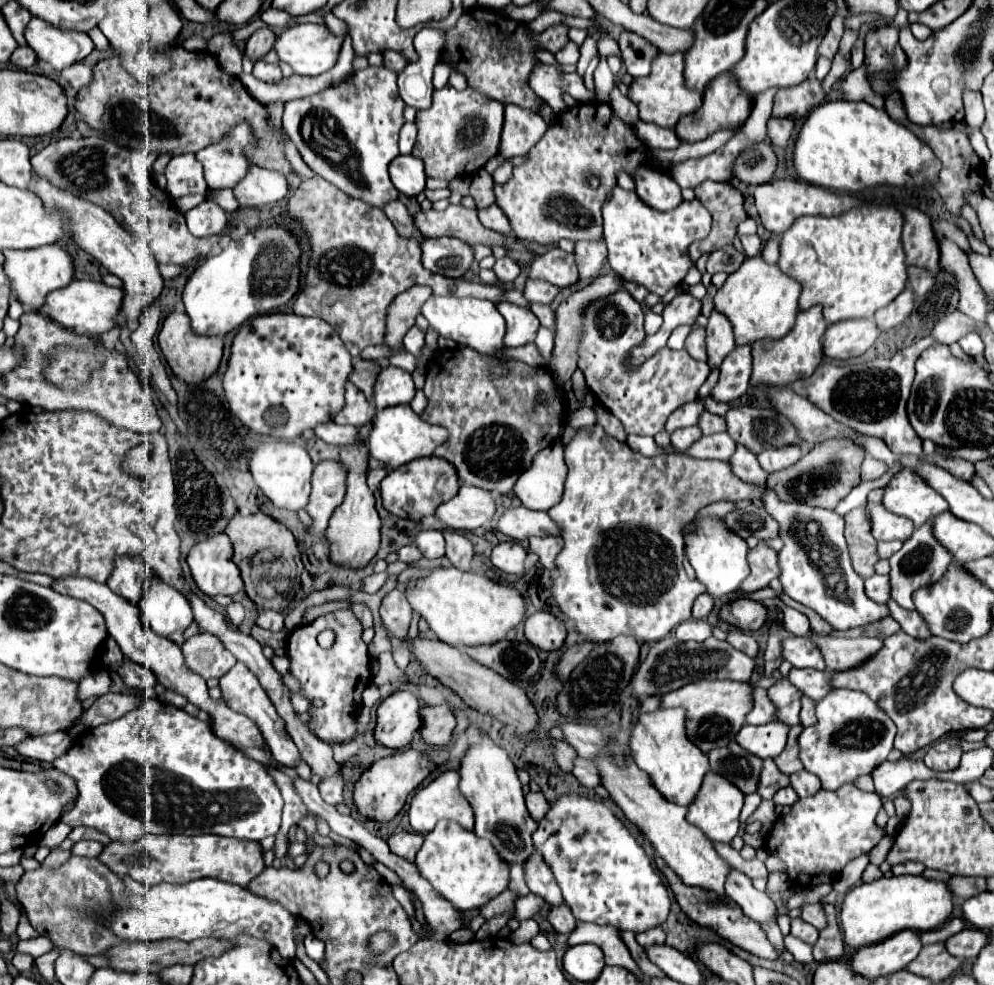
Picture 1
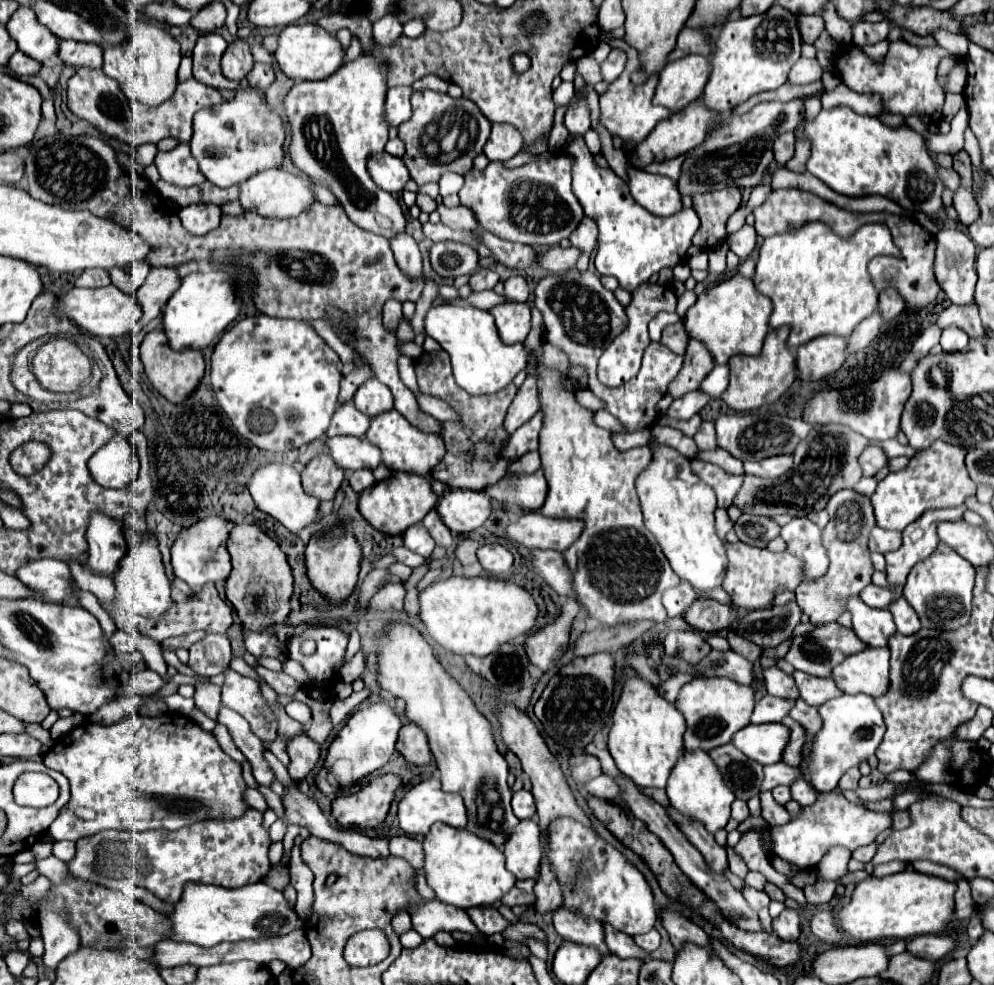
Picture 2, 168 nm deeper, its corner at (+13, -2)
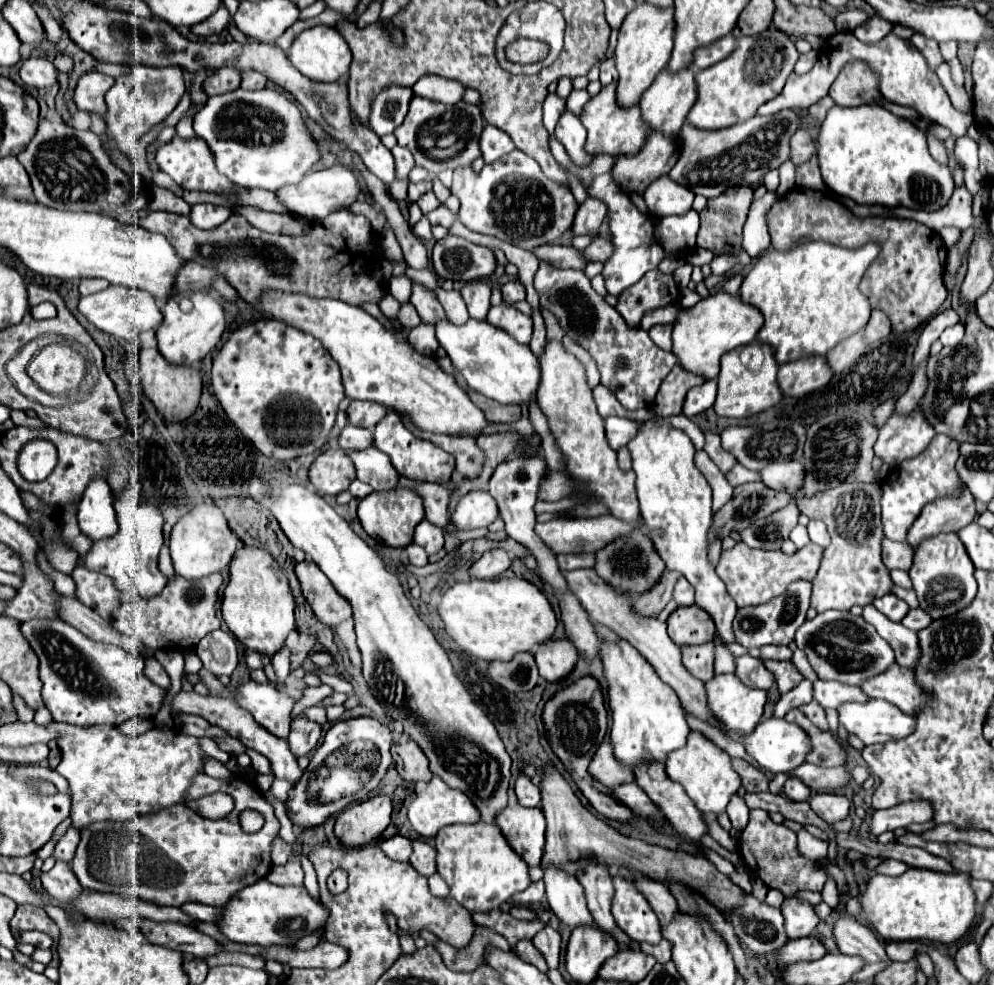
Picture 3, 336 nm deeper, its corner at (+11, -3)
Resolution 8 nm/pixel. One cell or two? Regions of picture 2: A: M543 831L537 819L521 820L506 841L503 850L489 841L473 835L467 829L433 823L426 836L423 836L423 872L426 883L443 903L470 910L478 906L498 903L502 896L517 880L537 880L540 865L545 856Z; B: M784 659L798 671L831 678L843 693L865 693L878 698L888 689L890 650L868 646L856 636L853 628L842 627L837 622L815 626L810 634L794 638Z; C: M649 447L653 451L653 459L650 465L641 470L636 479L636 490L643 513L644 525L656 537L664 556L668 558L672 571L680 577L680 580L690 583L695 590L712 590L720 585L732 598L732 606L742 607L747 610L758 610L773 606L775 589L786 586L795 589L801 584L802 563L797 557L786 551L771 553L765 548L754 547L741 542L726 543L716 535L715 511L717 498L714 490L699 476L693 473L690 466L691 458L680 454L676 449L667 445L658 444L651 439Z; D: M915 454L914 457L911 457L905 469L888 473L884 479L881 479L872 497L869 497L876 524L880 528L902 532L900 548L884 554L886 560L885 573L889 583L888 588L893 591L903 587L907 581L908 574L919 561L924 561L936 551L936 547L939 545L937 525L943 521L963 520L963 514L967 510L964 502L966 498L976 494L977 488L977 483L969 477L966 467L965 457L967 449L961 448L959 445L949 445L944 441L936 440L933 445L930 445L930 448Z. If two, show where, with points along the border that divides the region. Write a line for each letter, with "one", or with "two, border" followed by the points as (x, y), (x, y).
A: two, border (503, 850), (504, 865), (516, 880)
B: two, border (868, 647), (846, 656), (831, 670), (831, 677)
C: two, border (726, 547), (728, 563), (721, 584)
D: two, border (963, 504), (927, 510), (902, 532)

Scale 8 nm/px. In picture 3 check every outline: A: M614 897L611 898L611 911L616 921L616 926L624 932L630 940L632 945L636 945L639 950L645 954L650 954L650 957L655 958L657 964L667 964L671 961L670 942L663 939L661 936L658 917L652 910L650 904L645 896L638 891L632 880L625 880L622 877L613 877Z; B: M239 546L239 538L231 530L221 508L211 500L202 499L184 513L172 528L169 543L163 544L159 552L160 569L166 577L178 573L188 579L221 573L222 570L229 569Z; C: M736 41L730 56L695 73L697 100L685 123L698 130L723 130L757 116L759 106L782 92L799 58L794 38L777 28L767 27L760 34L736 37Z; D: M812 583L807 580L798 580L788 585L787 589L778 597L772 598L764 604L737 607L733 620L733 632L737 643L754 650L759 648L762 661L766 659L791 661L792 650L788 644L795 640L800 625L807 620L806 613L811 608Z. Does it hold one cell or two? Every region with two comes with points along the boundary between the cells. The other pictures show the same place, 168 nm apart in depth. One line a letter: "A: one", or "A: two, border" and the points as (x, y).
A: two, border (663, 939), (654, 944), (644, 941), (637, 946)
B: two, border (168, 544), (168, 551), (175, 572)
C: one
D: two, border (787, 645), (766, 644), (759, 648)

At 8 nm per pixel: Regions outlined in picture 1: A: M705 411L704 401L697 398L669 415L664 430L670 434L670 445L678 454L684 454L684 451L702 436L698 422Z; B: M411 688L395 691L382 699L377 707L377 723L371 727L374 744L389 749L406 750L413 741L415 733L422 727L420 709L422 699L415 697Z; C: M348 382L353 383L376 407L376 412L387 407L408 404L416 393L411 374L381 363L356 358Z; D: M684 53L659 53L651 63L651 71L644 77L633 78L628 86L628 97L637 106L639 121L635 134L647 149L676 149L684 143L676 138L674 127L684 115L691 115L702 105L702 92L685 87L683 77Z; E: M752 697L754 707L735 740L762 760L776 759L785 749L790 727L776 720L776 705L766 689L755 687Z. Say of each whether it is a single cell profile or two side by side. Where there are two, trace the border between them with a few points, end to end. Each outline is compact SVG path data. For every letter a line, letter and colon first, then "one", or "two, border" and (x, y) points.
A: two, border (697, 425), (693, 424), (675, 428), (669, 433)
B: one
C: two, border (383, 365), (374, 380), (371, 400)
D: two, border (639, 120), (651, 122), (662, 127), (673, 128)
E: two, border (775, 721), (758, 725), (746, 724)

